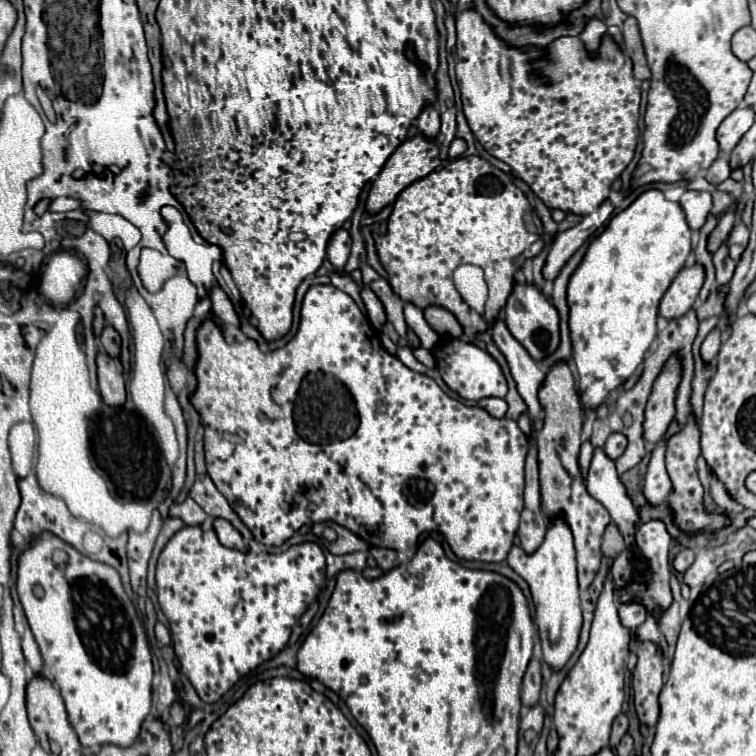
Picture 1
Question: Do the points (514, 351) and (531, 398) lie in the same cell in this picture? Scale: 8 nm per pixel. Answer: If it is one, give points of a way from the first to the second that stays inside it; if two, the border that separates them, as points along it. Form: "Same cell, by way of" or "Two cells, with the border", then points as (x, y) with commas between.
Same cell, by way of (518, 371)

